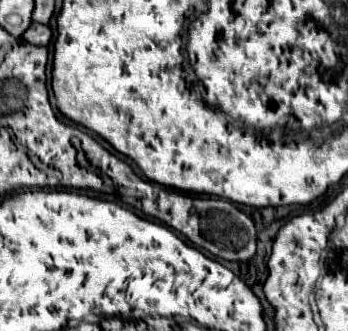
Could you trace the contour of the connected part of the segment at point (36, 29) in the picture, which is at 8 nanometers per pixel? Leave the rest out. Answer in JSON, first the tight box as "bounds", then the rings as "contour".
{"bounds":[22,24,52,46],"contour":[[[32,24],[32,26],[22,34],[22,38],[24,38],[26,42],[36,44],[36,46],[46,46],[46,44],[50,42],[50,38],[52,38],[52,32],[50,32],[50,28],[44,26],[44,24]]]}

